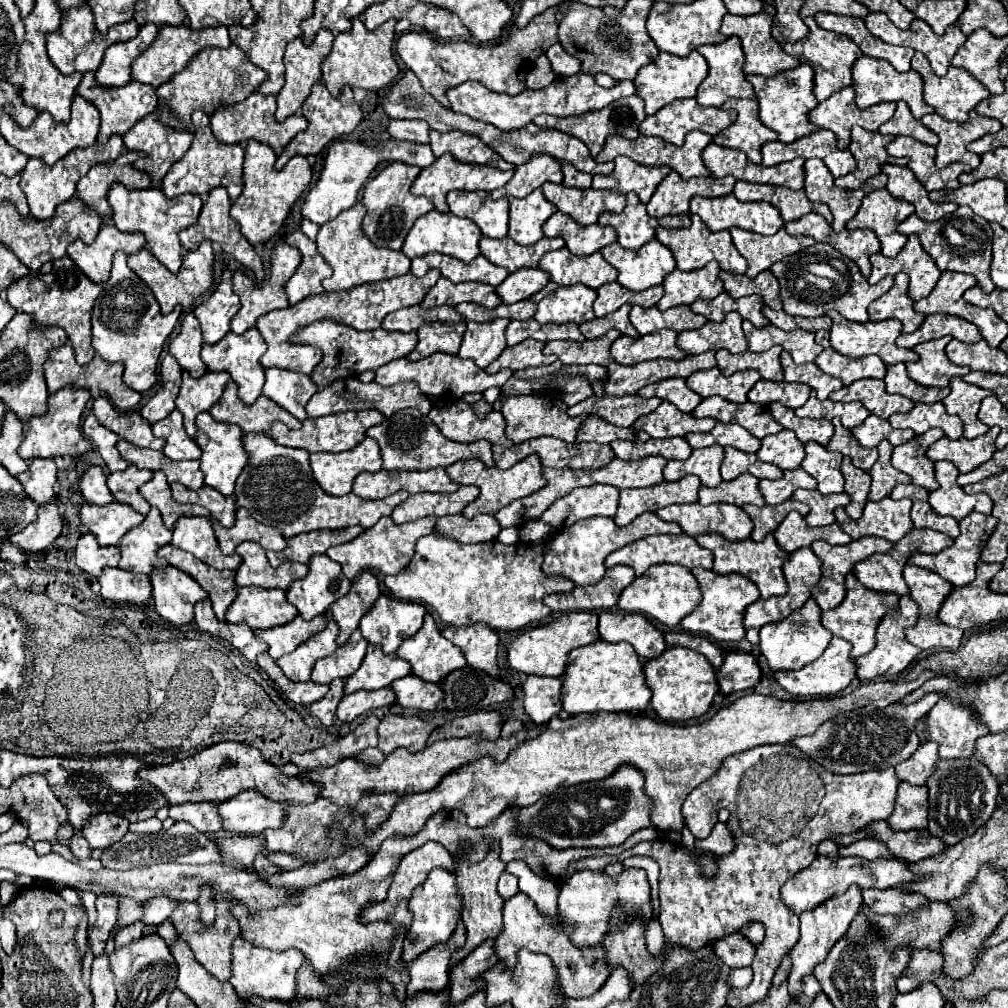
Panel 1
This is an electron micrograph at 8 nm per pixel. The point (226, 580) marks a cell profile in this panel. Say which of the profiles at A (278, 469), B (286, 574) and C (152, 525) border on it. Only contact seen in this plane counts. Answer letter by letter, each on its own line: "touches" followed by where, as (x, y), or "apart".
A: apart
B: touches (235, 578)
C: touches (160, 555)

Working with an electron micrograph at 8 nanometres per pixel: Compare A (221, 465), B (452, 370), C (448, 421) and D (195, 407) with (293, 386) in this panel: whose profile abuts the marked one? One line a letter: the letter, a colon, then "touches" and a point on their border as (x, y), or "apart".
A: apart
B: apart
C: apart
D: apart

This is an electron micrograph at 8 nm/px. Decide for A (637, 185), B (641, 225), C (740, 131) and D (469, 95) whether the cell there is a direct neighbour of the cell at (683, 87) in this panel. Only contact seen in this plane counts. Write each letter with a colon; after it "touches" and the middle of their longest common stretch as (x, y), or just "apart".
A: apart
B: apart
C: apart
D: touches (634, 86)

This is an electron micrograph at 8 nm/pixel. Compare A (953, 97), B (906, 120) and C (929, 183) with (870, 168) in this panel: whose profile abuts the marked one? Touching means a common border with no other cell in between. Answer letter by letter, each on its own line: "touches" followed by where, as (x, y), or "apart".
A: apart
B: touches (885, 134)
C: touches (885, 148)

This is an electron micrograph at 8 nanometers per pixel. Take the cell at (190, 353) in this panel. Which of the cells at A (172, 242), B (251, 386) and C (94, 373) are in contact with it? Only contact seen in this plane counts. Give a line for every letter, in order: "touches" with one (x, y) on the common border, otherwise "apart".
A: apart
B: touches (201, 357)
C: apart

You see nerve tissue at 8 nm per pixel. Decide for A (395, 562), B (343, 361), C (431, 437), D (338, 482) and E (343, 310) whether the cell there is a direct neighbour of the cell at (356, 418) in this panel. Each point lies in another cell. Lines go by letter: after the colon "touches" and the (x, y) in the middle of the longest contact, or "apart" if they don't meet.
A: apart
B: apart
C: touches (373, 425)
D: touches (340, 451)
E: apart

